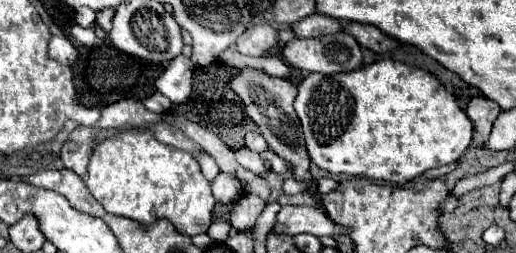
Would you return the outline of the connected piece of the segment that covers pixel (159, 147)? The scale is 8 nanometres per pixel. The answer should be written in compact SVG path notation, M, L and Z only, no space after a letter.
M124 131L100 143L88 163L86 187L108 213L138 223L168 219L178 233L188 237L206 233L216 203L210 181L202 175L198 161L188 151L152 139L150 131Z

